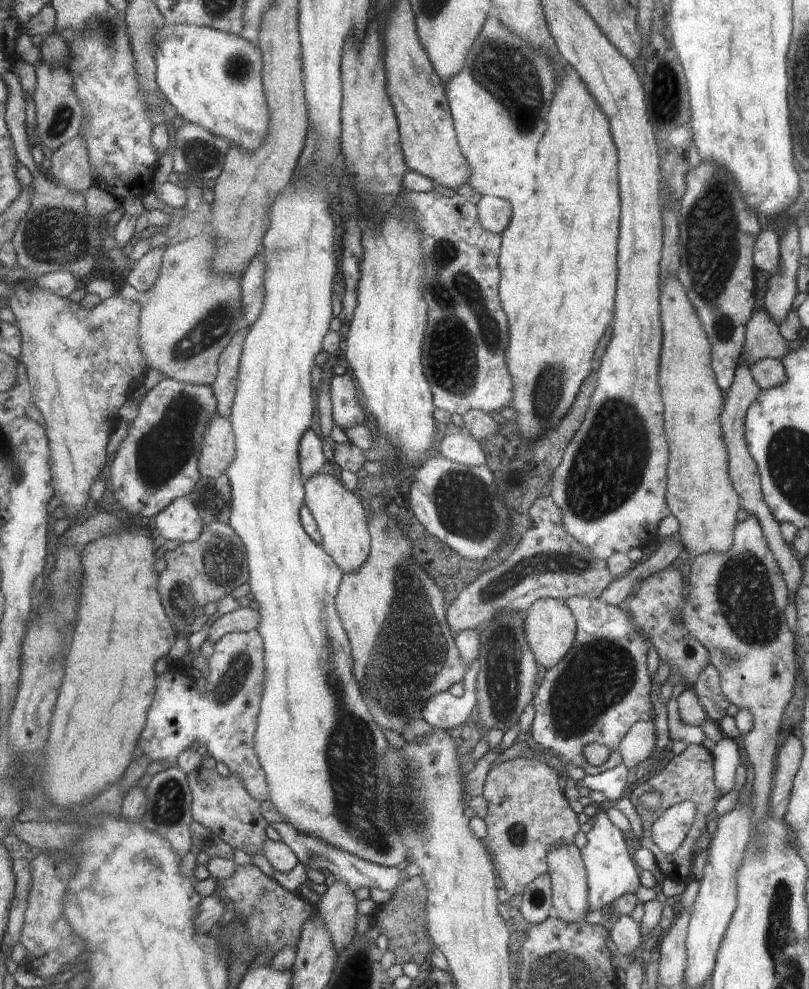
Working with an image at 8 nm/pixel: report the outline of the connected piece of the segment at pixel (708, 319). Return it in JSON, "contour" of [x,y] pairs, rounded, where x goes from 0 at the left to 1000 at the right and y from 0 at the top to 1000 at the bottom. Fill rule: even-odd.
{"contour":[[[868,161],[848,175],[847,193],[841,202],[841,253],[839,271],[836,275],[849,293],[849,299],[859,310],[870,334],[881,350],[880,370],[890,392],[902,394],[907,386],[913,364],[922,348],[922,332],[934,311],[933,285],[933,243],[939,235],[939,224],[934,213],[926,209],[918,201],[918,196],[906,176],[902,176],[892,166],[884,162]]]}

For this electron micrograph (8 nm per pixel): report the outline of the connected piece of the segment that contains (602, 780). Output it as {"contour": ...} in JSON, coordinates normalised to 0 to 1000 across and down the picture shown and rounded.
{"contour":[[[765,772],[758,778],[738,784],[726,783],[714,791],[717,794],[727,795],[729,799],[745,801],[754,809],[763,810],[771,803],[778,782],[779,779],[770,772]]]}

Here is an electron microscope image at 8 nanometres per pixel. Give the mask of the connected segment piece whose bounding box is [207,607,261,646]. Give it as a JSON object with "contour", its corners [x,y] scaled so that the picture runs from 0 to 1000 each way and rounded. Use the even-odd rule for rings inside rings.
{"contour":[[[294,614],[289,619],[277,622],[261,633],[256,647],[267,653],[276,643],[287,638],[318,637],[321,624],[320,619],[310,614]]]}

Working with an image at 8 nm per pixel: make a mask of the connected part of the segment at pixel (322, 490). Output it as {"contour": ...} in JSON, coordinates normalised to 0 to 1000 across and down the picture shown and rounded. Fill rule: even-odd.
{"contour":[[[405,474],[396,475],[386,482],[379,483],[377,490],[378,512],[383,515],[394,537],[398,539],[397,553],[402,559],[405,559],[405,562],[410,563],[410,566],[414,566],[414,569],[423,575],[424,580],[440,576],[452,566],[459,546],[455,536],[452,536],[452,520],[450,520],[447,510],[443,508],[443,504],[433,495],[428,495],[413,483],[413,479],[410,481],[405,479]]]}

